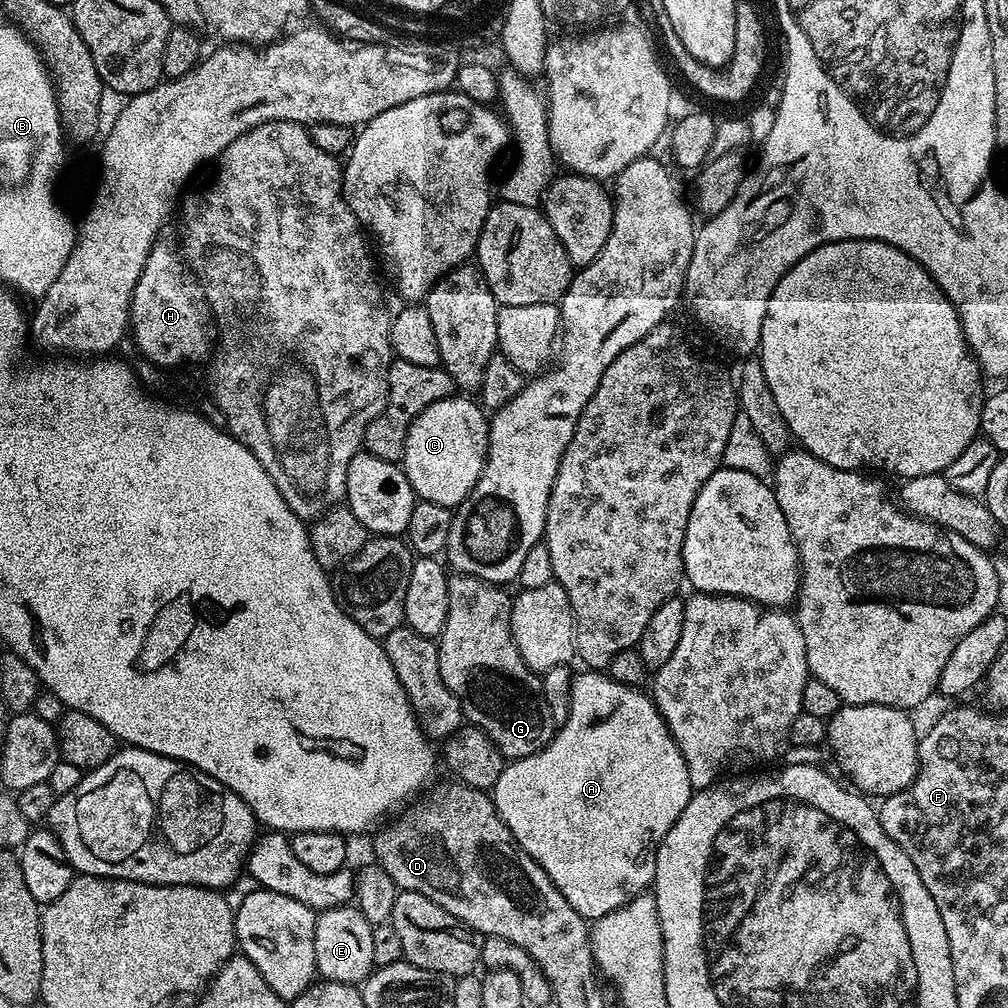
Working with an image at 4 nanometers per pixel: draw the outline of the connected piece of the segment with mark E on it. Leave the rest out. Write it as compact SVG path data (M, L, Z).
M351 903L319 913L314 926L314 958L317 973L339 984L363 985L374 971L373 924Z

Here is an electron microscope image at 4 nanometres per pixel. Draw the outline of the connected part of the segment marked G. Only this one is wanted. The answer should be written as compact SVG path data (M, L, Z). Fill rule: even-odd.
M452 574L448 577L450 606L446 614L446 626L440 631L440 673L442 682L460 699L467 723L480 728L498 746L509 761L521 760L542 751L554 735L552 715L544 701L542 680L526 666L522 654L512 637L512 602L509 593L495 584L485 584L473 576Z

